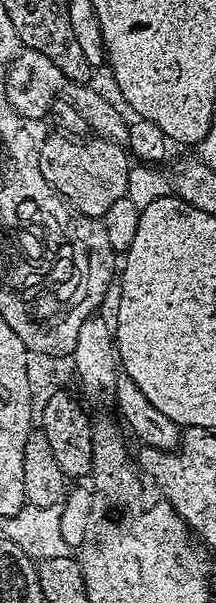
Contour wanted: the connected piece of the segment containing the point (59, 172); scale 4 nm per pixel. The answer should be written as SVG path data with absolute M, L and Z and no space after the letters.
M51 133L46 136L39 153L40 175L54 192L85 217L104 218L112 203L125 197L130 168L131 157L124 146L98 137L76 139Z

